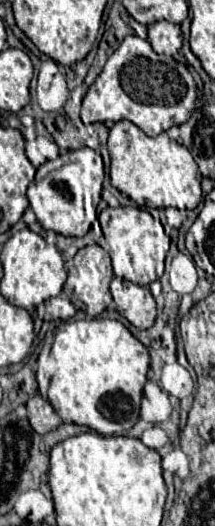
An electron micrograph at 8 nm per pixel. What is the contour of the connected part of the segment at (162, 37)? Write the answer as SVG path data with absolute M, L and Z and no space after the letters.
M166 20L154 22L148 26L148 42L152 44L154 52L158 54L176 54L182 46L182 32L178 24L170 24Z

